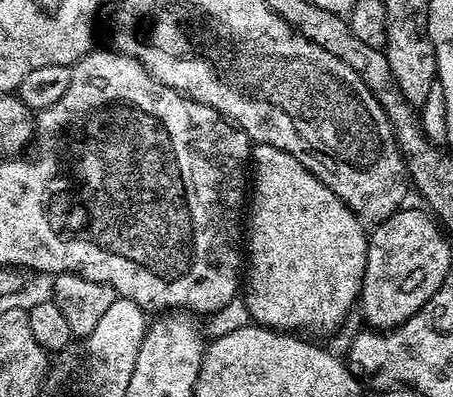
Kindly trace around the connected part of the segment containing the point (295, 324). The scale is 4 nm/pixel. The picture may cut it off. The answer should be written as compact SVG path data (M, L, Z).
M256 143L251 150L251 209L247 214L247 277L243 282L243 297L249 309L250 319L258 326L282 332L335 329L348 316L349 309L352 306L354 309L358 305L361 297L361 281L365 278L367 248L369 247L367 230L364 228L366 229L362 219L350 210L349 205L339 196L335 196L335 192L331 192L331 188L327 188L327 184L323 184L323 180L319 180L310 170L303 168L303 164L299 164L299 160L295 160L287 152L283 152L271 144Z

